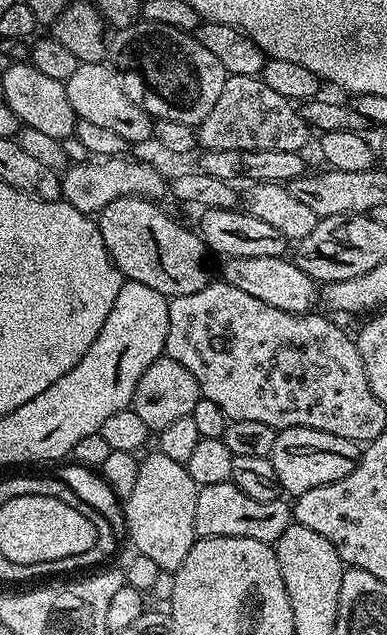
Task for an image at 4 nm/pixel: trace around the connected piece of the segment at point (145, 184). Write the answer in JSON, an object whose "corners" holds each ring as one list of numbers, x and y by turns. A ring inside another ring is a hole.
{"corners":[[119,155,87,163,74,163,60,177,60,195,62,199,82,214,93,216,103,210,106,204,125,197,146,197,161,200,166,197,169,186,166,177,149,162,133,155]]}

